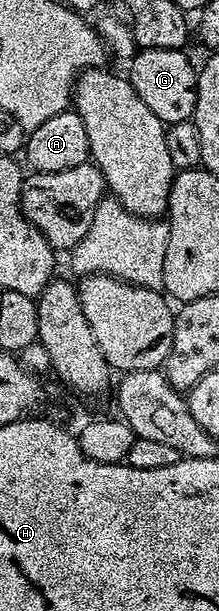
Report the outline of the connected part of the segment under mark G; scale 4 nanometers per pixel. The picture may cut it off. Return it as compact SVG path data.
M144 48L135 53L128 79L144 106L167 126L191 119L196 110L199 69L196 64L194 68L193 62L185 56L187 53L181 48Z

